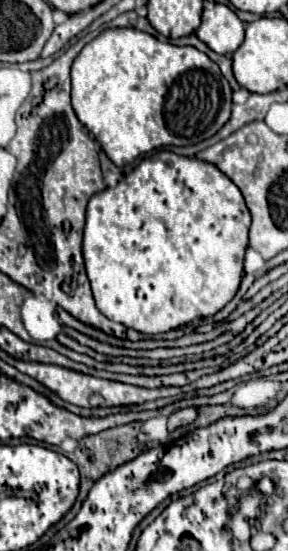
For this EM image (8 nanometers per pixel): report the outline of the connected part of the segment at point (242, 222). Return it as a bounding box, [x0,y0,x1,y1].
[82,150,250,334]

